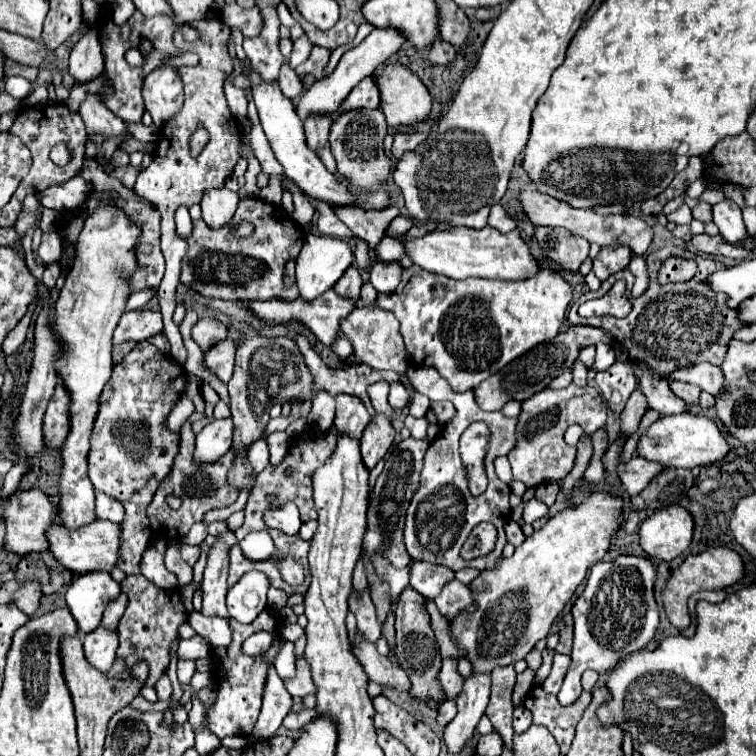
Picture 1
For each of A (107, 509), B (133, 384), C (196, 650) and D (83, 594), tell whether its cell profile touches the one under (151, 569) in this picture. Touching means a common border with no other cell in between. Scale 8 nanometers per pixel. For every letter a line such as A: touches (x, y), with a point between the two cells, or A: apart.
A: apart
B: touches (143, 553)
C: apart
D: apart

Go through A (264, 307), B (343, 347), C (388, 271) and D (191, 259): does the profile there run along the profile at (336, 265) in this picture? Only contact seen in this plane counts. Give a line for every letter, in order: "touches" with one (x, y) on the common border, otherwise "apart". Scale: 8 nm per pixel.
A: touches (316, 297)
B: apart
C: apart
D: touches (302, 246)

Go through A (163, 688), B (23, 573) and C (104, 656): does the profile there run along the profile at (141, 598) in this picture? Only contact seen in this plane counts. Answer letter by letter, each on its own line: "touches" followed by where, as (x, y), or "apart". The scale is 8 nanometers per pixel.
A: touches (158, 679)
B: apart
C: touches (118, 642)

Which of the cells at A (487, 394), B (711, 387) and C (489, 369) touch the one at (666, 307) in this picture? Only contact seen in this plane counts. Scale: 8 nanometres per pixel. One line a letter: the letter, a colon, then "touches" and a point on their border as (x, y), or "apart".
A: touches (597, 327)
B: touches (693, 363)
C: touches (568, 309)

